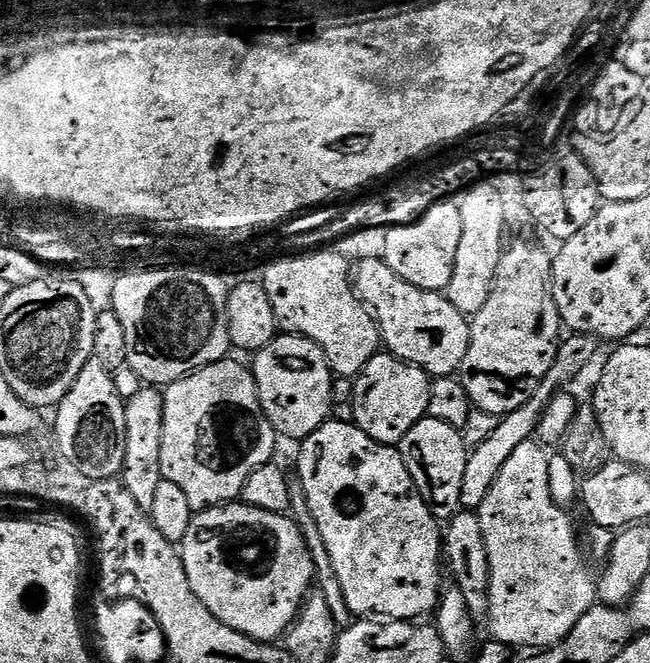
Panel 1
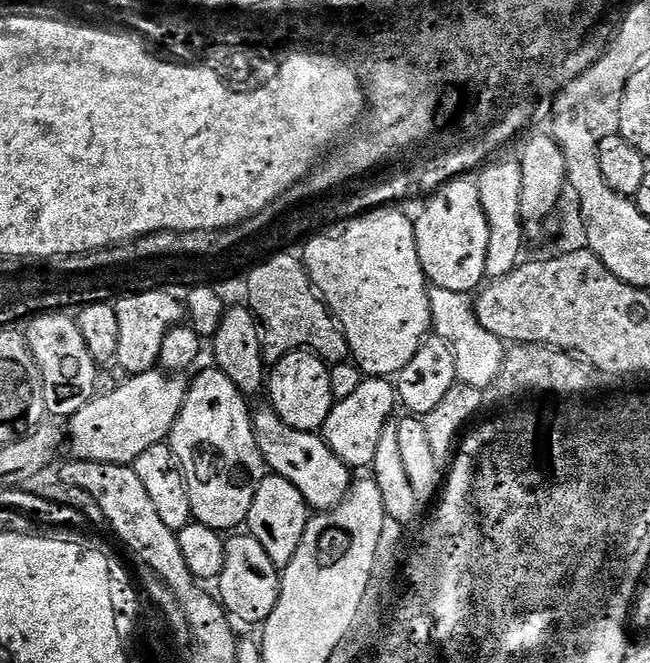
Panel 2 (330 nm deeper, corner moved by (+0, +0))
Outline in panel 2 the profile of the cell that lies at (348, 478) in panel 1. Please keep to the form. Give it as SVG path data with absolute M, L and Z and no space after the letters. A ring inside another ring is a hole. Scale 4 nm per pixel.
M270 406L255 409L252 429L256 432L256 441L264 456L264 463L275 475L286 478L298 486L302 498L306 498L309 509L317 513L338 507L349 492L354 476L348 465L336 457L334 450L315 432L303 432L286 426L280 415Z

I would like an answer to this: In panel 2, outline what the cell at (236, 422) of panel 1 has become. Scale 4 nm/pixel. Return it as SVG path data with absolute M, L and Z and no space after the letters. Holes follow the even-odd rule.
M210 366L205 372L191 377L188 393L184 399L182 410L172 427L170 443L178 458L186 486L190 494L192 518L197 524L205 524L221 534L231 533L247 521L250 506L254 502L254 494L266 475L264 456L256 441L256 432L252 429L253 413L248 412L249 401L240 392L238 386L216 366Z

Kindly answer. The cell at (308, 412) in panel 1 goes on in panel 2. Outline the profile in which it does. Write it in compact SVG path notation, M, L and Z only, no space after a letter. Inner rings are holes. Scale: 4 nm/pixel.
M307 350L288 352L283 358L271 365L270 375L266 380L266 395L268 394L269 398L272 399L269 400L270 407L280 415L282 422L286 422L286 426L290 426L294 430L315 433L319 433L323 429L334 403L331 394L331 374L329 369L329 365L321 360L316 353Z

